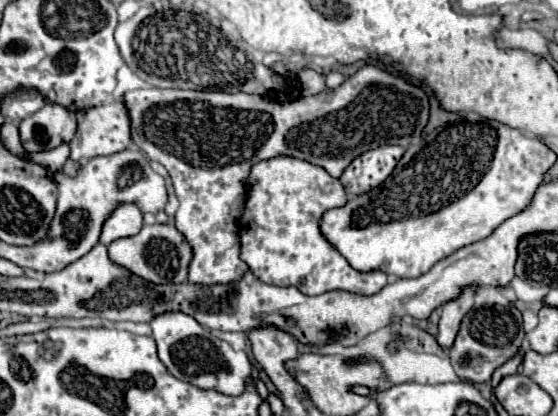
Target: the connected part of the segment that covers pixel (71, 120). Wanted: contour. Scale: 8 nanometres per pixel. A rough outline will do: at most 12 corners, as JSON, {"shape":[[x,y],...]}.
{"shape":[[46,103],[22,119],[28,153],[70,143],[76,113]]}

